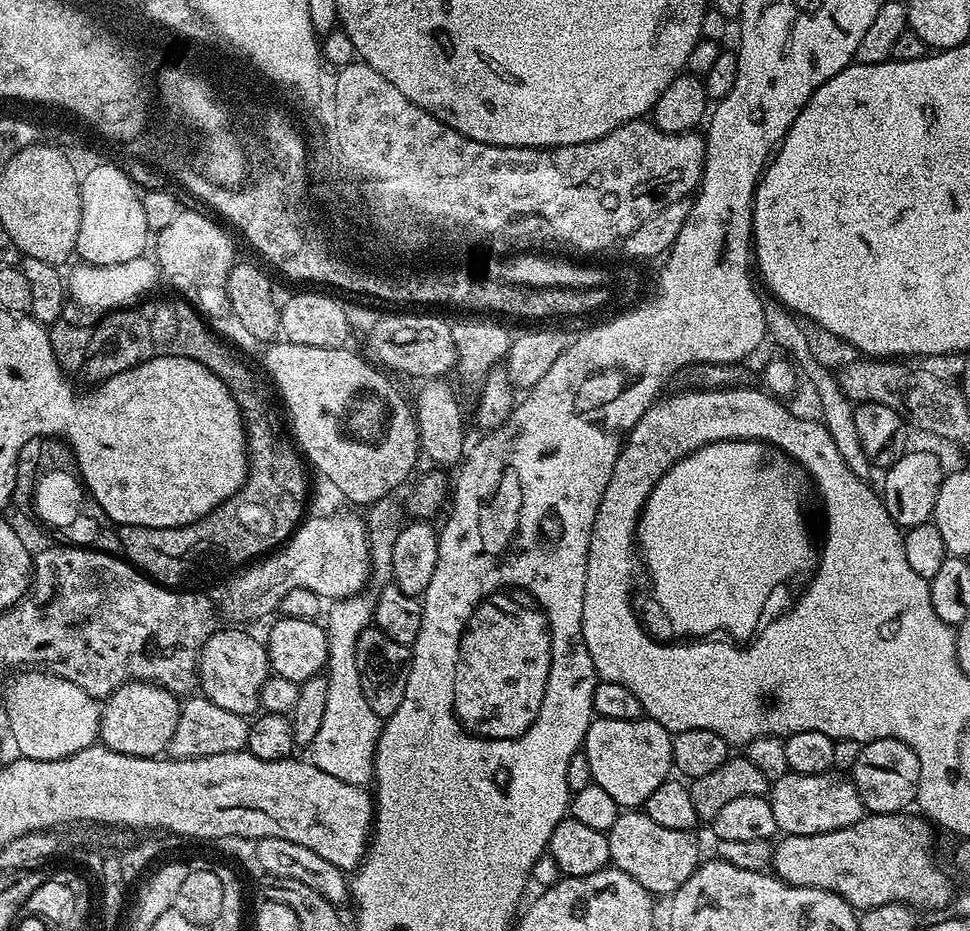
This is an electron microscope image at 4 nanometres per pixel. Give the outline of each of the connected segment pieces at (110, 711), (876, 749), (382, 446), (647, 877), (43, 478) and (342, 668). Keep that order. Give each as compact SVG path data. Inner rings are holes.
M132 680L103 701L100 710L99 743L127 756L159 757L167 749L170 738L174 738L174 726L178 726L180 705L181 701L159 684Z
M872 740L861 747L850 770L850 779L869 813L885 816L891 812L904 812L917 803L920 794L918 754L897 740Z
M272 342L267 345L264 352L264 368L272 375L272 380L276 383L276 388L280 391L280 396L284 399L284 404L288 407L288 416L292 419L292 432L296 435L296 440L300 443L299 451L306 457L307 463L317 468L316 472L321 476L330 478L331 481L342 490L345 501L353 500L356 504L370 506L378 498L393 495L396 487L407 478L412 472L412 467L416 464L416 459L421 459L420 451L420 427L416 424L416 413L413 405L404 401L404 396L387 380L385 373L381 371L375 363L367 364L356 352L351 352L351 347L323 348L322 346L302 346L301 344L290 344L287 342Z
M642 810L621 811L606 835L610 846L611 867L630 874L630 878L634 878L638 886L642 886L656 898L671 897L702 863L700 844L693 840L691 833L658 826L658 822L654 822L654 818L650 818Z
M75 451L69 456L60 458L60 466L48 468L46 464L46 454L40 454L38 458L39 472L36 473L36 490L34 501L40 507L38 520L41 525L47 526L51 531L56 531L58 535L65 536L69 545L77 548L90 548L94 552L110 552L113 554L120 552L120 539L116 533L108 515L98 506L95 498L88 494L80 473L76 466Z
M363 590L356 596L346 597L331 605L326 619L328 634L328 663L326 675L326 714L322 717L322 727L310 745L311 763L326 774L334 774L342 782L361 786L373 779L376 770L376 743L380 737L382 717L370 710L366 694L362 694L362 678L358 674L356 647L362 630L373 623L376 614L377 593Z

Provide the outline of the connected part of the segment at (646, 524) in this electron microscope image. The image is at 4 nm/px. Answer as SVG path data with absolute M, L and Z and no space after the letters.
M719 440L713 444L702 446L696 452L692 452L686 458L682 458L674 466L670 466L670 470L666 470L666 474L662 474L662 478L652 487L652 493L648 496L648 501L644 503L644 509L640 512L640 520L636 523L636 546L639 555L642 557L642 568L648 571L648 580L652 583L652 596L656 599L656 604L660 607L662 615L668 619L668 624L677 632L680 638L712 638L717 634L723 634L725 637L731 638L736 642L748 642L757 635L758 629L761 627L762 619L760 615L764 612L764 607L768 604L768 599L783 586L787 580L792 580L808 563L811 565L814 560L814 552L812 556L812 536L808 533L808 524L804 521L804 504L800 501L800 484L796 481L797 469L794 467L793 461L785 456L779 450L769 450L761 441L758 440Z

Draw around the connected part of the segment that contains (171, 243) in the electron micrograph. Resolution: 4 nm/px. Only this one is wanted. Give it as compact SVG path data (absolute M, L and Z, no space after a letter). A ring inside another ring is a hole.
M181 210L178 218L154 236L154 259L157 269L181 292L183 299L205 317L228 316L230 298L226 284L232 265L238 256L232 249L232 240L211 220L200 212Z

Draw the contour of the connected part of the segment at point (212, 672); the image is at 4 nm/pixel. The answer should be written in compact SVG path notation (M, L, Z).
M228 626L225 632L213 632L204 643L198 665L198 688L214 706L248 718L260 708L260 691L269 678L270 669L267 647L244 630L240 626Z

